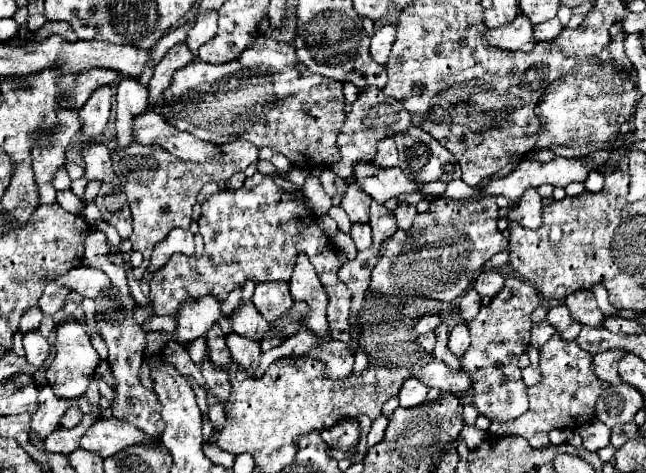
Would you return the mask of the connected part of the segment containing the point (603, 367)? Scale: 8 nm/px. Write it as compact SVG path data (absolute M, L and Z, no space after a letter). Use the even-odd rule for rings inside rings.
M610 349L610 351L604 351L604 353L596 353L594 359L592 359L596 377L608 381L610 385L618 385L618 383L620 383L618 359L620 359L622 355L624 355L624 351L620 351L620 349Z

